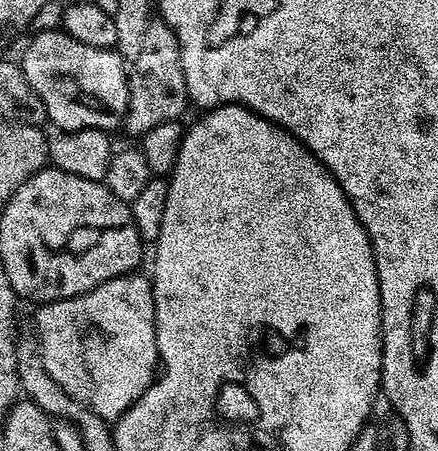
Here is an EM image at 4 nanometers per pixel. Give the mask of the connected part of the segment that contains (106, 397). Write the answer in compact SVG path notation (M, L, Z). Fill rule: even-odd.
M127 272L120 275L119 278L110 278L106 282L101 282L96 289L89 290L86 294L78 294L75 298L62 298L58 302L48 302L39 305L37 310L38 342L36 341L36 349L38 355L42 357L42 367L46 369L48 376L52 376L52 380L56 380L56 384L60 384L60 388L64 388L64 392L70 398L75 398L77 402L83 402L85 406L95 410L101 418L107 420L121 418L130 409L131 404L136 400L140 400L140 396L144 396L146 389L155 382L160 359L158 356L158 345L156 344L156 324L154 323L154 287L147 275L145 278L142 272Z

